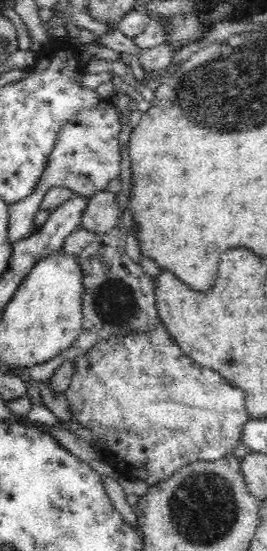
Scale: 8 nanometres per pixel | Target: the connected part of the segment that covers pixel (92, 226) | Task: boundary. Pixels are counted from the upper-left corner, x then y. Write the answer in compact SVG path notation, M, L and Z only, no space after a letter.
M107 190L99 191L88 201L81 216L81 227L96 234L104 234L121 223L118 194Z

